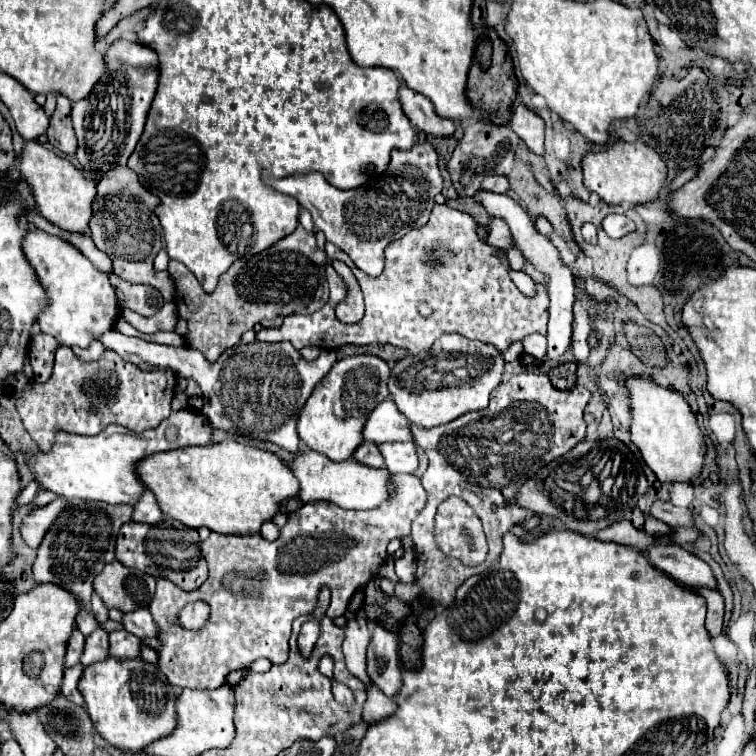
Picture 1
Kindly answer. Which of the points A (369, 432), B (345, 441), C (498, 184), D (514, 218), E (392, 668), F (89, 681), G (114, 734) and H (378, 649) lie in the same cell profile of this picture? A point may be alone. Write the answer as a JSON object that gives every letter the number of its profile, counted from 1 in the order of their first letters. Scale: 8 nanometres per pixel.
{"A":1,"B":2,"C":3,"D":4,"E":5,"F":6,"G":6,"H":5}

